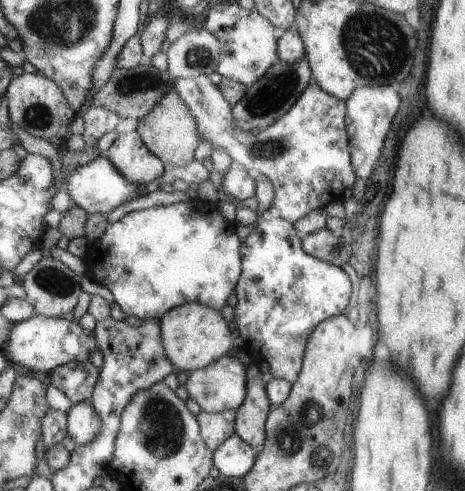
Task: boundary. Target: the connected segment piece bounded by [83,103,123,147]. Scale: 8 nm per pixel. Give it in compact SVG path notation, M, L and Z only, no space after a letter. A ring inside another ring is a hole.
M92 106L91 109L83 117L85 121L86 130L84 138L87 146L96 147L98 141L109 132L116 131L122 122L122 115L108 110L108 108L100 108L100 106Z

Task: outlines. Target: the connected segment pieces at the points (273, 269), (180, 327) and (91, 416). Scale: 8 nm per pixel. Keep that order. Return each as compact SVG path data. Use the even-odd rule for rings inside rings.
M272 208L258 215L257 222L245 230L242 246L243 274L236 288L238 304L235 309L234 326L245 341L244 349L258 363L266 362L270 366L272 379L280 378L294 384L303 368L303 358L307 342L320 323L331 317L342 315L352 292L350 278L342 266L320 260L311 253L304 252L303 244L294 230L294 226Z
M188 303L171 308L160 319L160 336L164 352L174 364L174 368L181 371L193 371L207 367L222 355L226 355L226 350L230 350L234 340L228 323L222 312L218 312L215 308L208 308L208 305Z
M90 401L73 404L69 413L69 436L75 439L77 446L92 444L104 428L103 417Z

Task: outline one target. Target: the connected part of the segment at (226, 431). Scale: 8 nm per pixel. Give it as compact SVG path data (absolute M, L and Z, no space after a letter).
M227 410L219 413L207 413L200 411L197 414L203 439L208 448L216 450L222 446L224 440L228 440L235 434L236 411Z

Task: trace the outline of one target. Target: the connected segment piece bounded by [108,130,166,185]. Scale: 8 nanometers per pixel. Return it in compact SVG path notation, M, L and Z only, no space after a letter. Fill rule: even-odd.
M137 130L129 134L120 133L108 151L108 156L124 173L124 176L128 176L128 180L131 180L134 184L148 184L148 182L160 178L166 168L166 164L163 160L160 160L159 157L144 144L143 137L140 136Z

